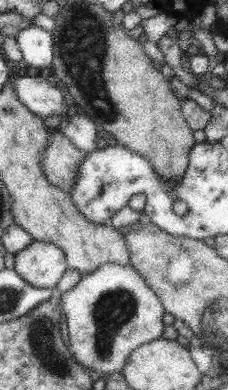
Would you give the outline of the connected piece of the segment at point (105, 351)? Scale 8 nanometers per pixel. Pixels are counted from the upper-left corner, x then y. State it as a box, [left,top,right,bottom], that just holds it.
[61,263,163,374]

